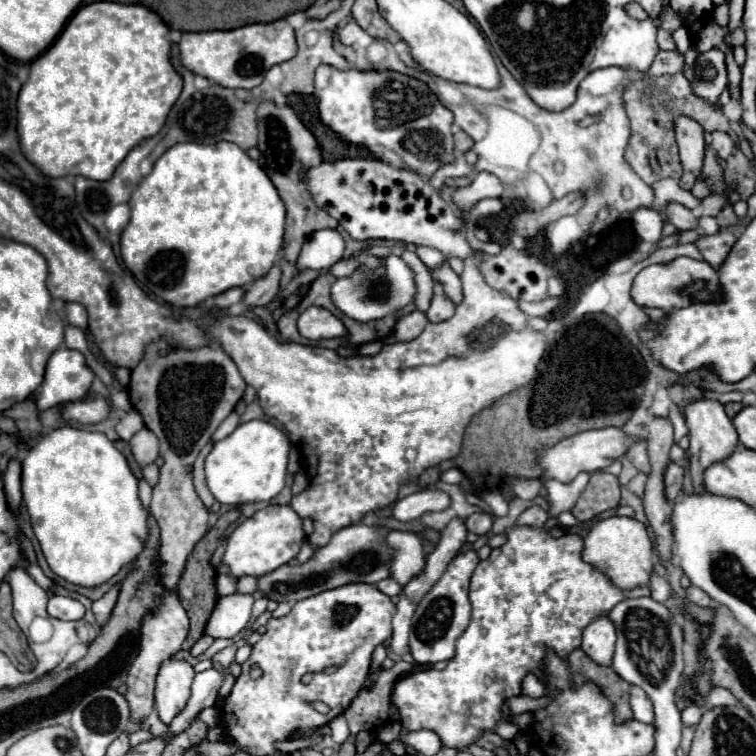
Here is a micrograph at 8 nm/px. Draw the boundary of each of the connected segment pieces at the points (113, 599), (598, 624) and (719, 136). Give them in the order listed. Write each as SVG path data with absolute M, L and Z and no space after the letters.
M115 583L101 599L93 601L93 613L95 613L97 621L99 621L99 625L105 625L109 615L111 615L111 611L113 611L113 607L117 603L117 595L119 595L119 585L121 583Z
M601 615L585 627L581 649L599 665L611 665L615 649L615 625L609 615Z
M713 133L711 135L711 149L721 157L727 159L733 151L735 151L735 143L731 141L731 137L727 133Z

